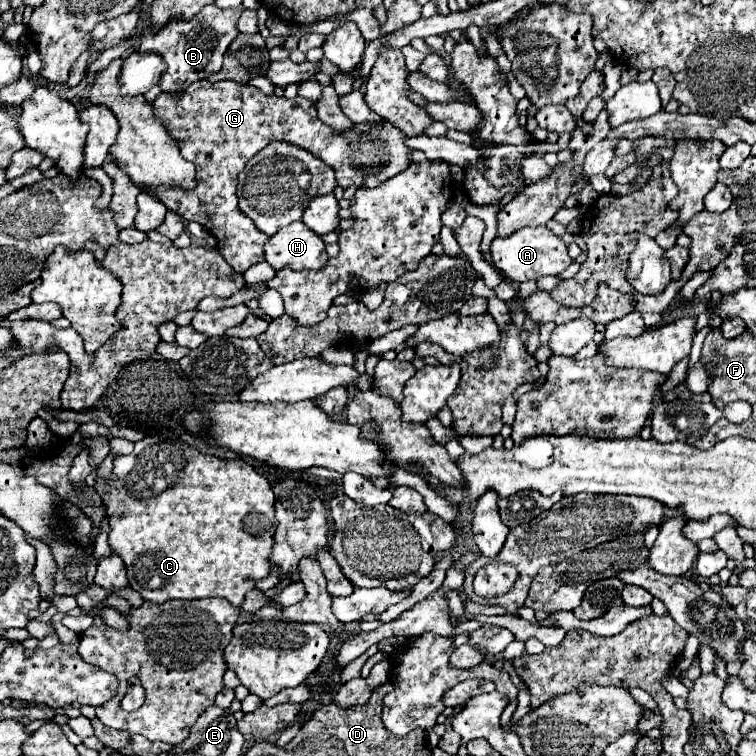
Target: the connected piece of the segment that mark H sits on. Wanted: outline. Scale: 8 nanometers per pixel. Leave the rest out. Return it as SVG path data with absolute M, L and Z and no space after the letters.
M292 222L278 230L264 246L266 262L274 268L318 270L328 264L324 242L304 222Z

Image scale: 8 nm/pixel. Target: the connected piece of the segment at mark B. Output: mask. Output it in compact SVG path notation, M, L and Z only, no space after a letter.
M208 4L194 16L194 24L190 20L170 20L168 24L164 24L164 28L152 30L148 26L140 34L140 52L156 52L168 64L168 70L162 76L164 92L182 92L190 82L206 78L222 68L224 52L238 36L236 20L240 16L240 10L242 6L236 10L222 10L216 4Z

